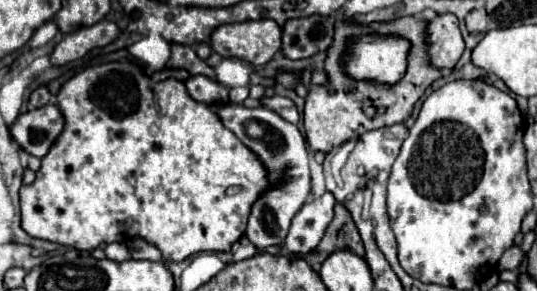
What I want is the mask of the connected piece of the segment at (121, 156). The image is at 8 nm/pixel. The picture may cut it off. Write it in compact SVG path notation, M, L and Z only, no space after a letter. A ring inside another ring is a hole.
M131 60L109 62L101 66L91 66L75 74L59 90L57 106L63 110L63 116L67 118L67 126L63 128L59 142L55 142L55 146L49 150L47 158L41 160L41 168L37 172L35 182L31 186L21 188L21 226L33 238L57 242L63 246L73 246L77 250L87 250L87 252L99 248L101 244L111 244L111 242L129 244L133 238L143 238L145 242L157 246L167 262L183 262L185 258L197 252L229 252L231 246L243 236L243 228L249 220L253 204L263 192L271 188L269 172L261 162L261 158L219 122L211 106L203 106L203 102L195 102L187 94L183 82L177 82L173 78L153 84L149 76L143 74L137 62L131 62Z

